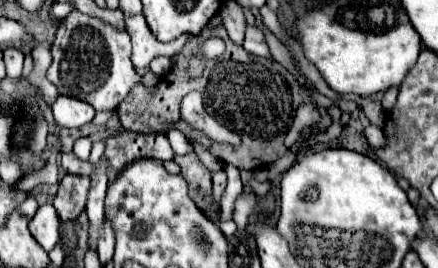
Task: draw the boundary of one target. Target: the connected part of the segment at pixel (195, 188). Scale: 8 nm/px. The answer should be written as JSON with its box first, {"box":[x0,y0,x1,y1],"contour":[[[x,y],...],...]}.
{"box":[174,154,220,224],"contour":[[[196,154],[188,156],[174,156],[174,162],[182,168],[182,178],[188,182],[190,198],[198,204],[198,208],[210,218],[214,224],[220,222],[220,208],[212,198],[212,174],[210,170],[198,160]]]}

